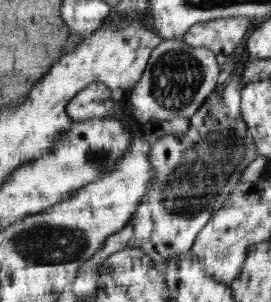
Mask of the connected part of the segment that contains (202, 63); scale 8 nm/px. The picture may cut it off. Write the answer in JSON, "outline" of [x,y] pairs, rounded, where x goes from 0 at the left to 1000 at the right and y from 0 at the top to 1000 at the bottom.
{"outline":[[[672,129],[605,132],[565,166],[528,252],[487,298],[483,344],[506,411],[690,387],[734,368],[801,285],[812,219],[797,175],[764,156],[708,156]]]}

